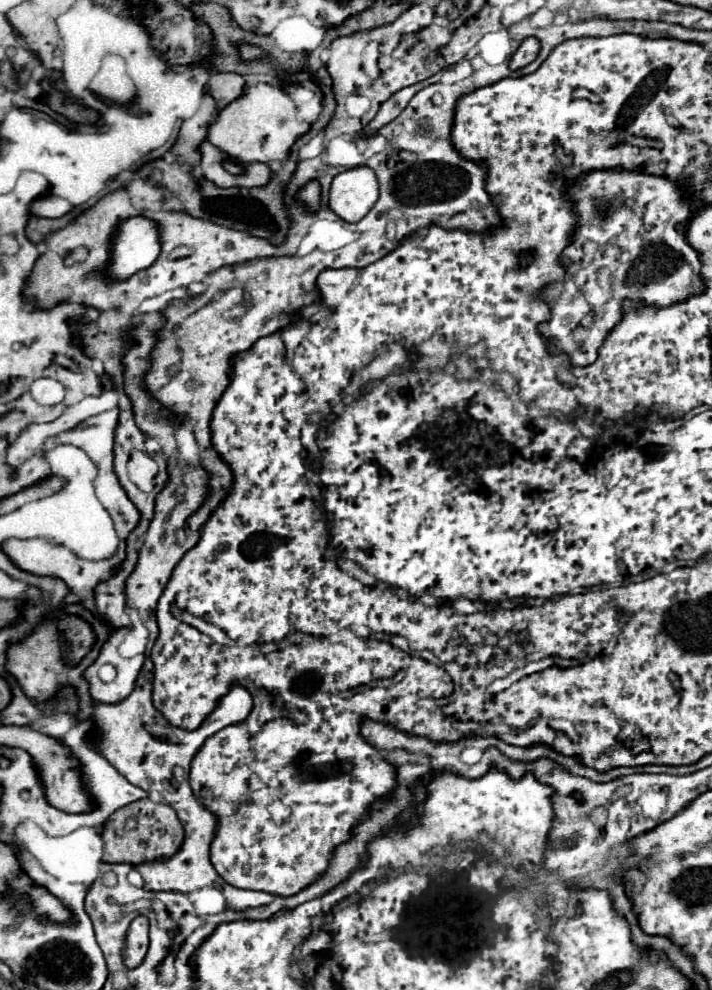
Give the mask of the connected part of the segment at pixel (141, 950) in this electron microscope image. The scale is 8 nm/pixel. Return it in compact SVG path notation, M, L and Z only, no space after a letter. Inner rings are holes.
M139 915L131 921L127 929L127 943L123 947L123 963L127 967L139 967L149 947L149 921Z

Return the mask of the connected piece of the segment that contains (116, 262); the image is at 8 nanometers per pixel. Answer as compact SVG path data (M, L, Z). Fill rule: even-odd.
M133 217L119 225L113 257L107 273L115 279L127 279L147 269L159 255L159 229L145 217Z

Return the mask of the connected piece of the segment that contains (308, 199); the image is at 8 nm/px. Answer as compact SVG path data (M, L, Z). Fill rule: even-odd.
M311 181L305 189L301 189L299 191L299 197L307 203L307 207L309 207L309 211L313 211L313 209L317 209L317 205L320 204L320 196L321 196L321 187L317 181Z

